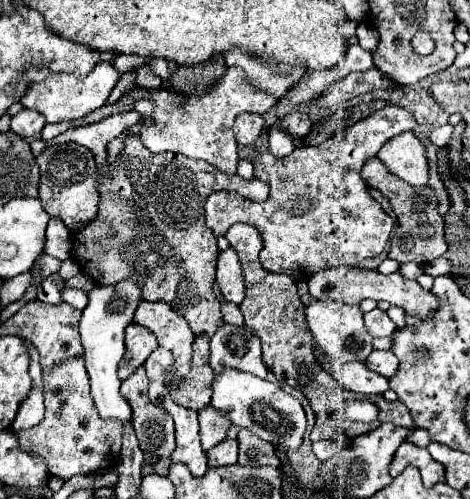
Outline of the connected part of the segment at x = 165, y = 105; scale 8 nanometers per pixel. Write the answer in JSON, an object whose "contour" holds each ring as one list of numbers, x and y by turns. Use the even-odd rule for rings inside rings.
{"contour":[[229,66,225,70,223,78,217,84,213,84,205,94,201,94,201,96,185,94,181,104,175,100,175,94,169,90,155,90,155,92,147,94,143,88,135,86,129,94,137,96,137,98,147,96,157,106,153,118,147,118,147,116,141,118,141,124,145,122,145,126,141,128,139,136,149,150,181,152,189,158,205,160,225,174,235,174,235,168,237,168,237,142,231,132,235,116,243,114,243,112,265,114,279,100,271,92,263,92,263,90,255,88,245,78,245,72,237,66]]}

